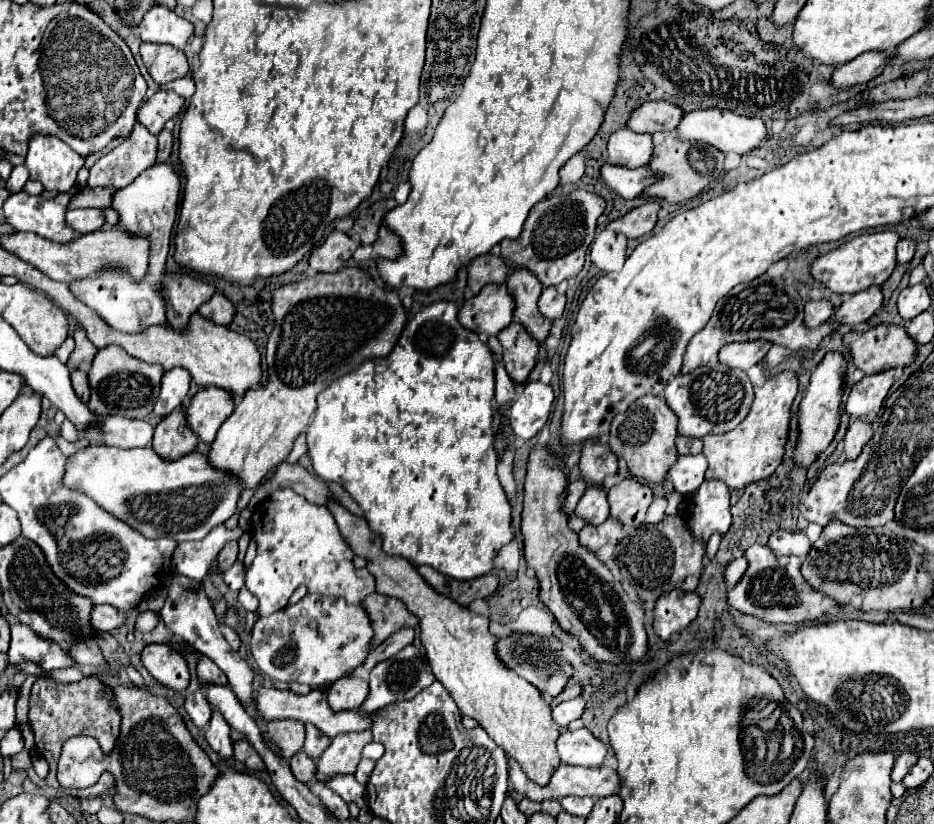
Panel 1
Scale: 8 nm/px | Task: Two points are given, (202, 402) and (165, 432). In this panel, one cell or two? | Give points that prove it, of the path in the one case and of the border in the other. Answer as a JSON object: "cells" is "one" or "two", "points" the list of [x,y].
{"cells":"two","points":[[186,404],[185,413],[188,421],[188,426],[190,426],[190,428],[199,436],[199,439]]}

